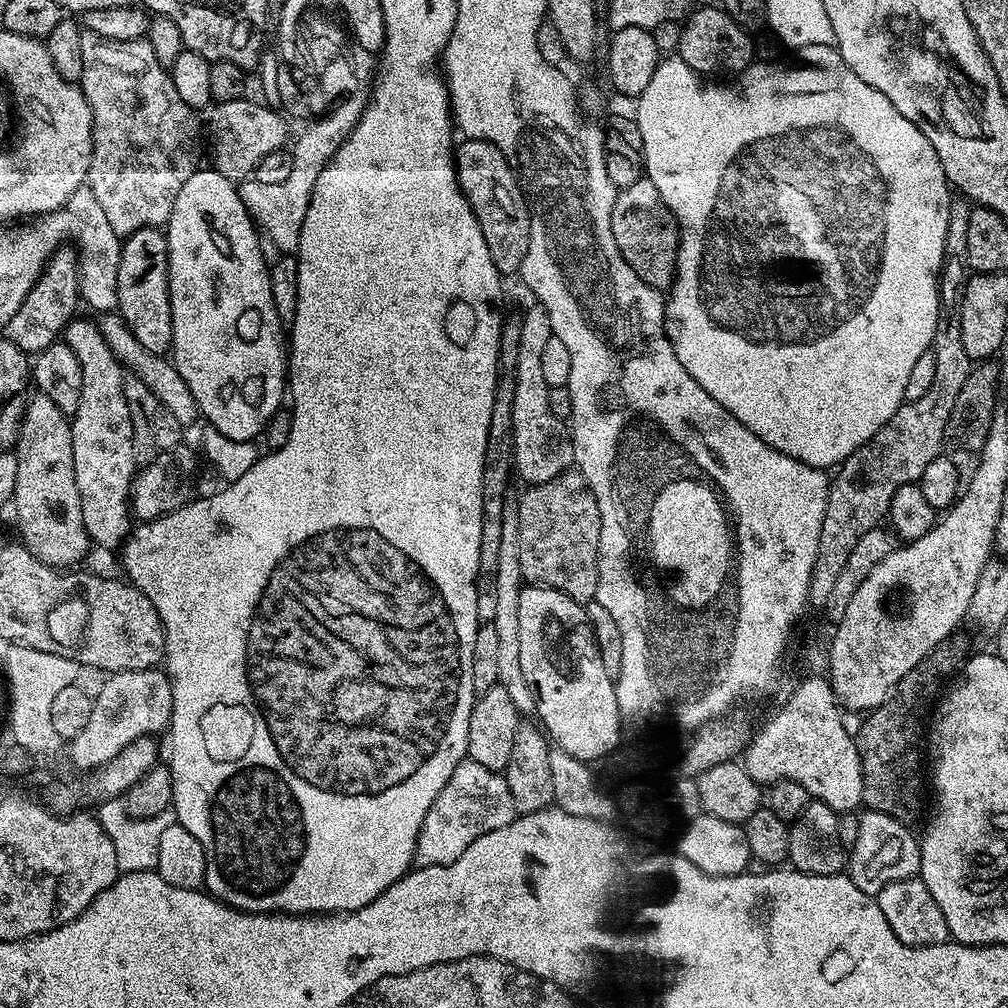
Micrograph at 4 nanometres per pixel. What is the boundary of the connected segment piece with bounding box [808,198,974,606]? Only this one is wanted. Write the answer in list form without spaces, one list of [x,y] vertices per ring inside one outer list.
[[[956,198],[948,206],[948,225],[946,226],[946,242],[944,243],[944,262],[940,266],[940,309],[938,310],[938,326],[932,339],[931,351],[934,354],[934,362],[937,367],[934,369],[934,383],[930,390],[922,394],[922,398],[910,400],[900,405],[900,409],[874,434],[874,438],[867,440],[854,454],[844,459],[839,465],[838,471],[831,477],[828,485],[828,501],[826,502],[826,514],[822,518],[822,534],[818,538],[818,554],[812,570],[812,581],[808,587],[809,601],[814,605],[827,605],[828,596],[834,592],[834,582],[838,582],[838,574],[846,567],[846,561],[850,559],[850,553],[862,534],[866,530],[877,527],[880,520],[889,515],[892,507],[894,494],[902,486],[917,483],[922,478],[922,470],[926,470],[929,462],[941,455],[944,447],[944,435],[946,434],[946,422],[950,422],[950,410],[954,410],[954,401],[962,391],[962,386],[974,366],[974,362],[966,354],[966,346],[962,346],[962,314],[960,303],[962,294],[966,290],[966,282],[970,275],[968,266],[968,255],[966,254],[966,230],[970,226],[970,214],[973,205],[967,199]]]

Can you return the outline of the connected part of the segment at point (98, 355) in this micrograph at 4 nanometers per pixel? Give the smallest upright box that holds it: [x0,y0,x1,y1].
[63,318,138,549]

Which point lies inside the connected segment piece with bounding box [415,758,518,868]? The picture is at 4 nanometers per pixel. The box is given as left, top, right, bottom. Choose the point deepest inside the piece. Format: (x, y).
(475, 801)

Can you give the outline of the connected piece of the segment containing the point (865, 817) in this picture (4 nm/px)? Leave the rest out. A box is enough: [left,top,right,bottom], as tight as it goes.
[846,810,920,897]

